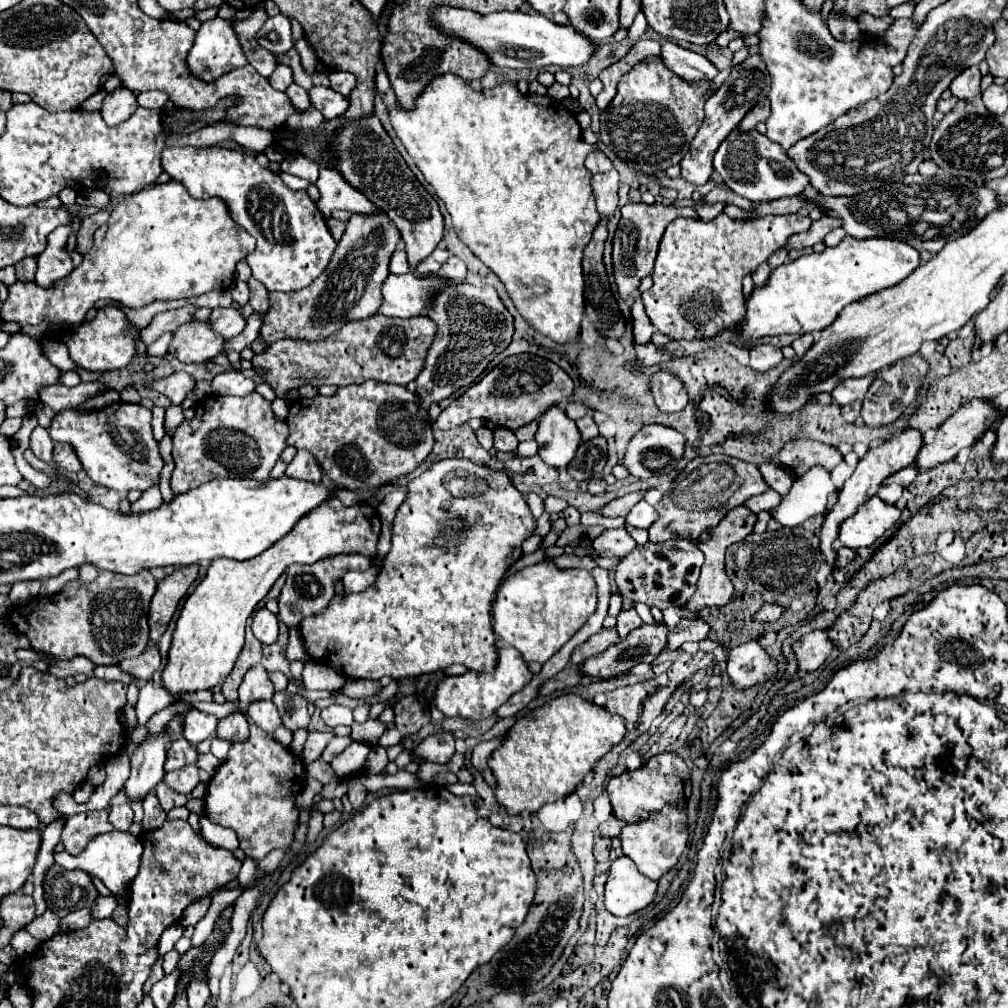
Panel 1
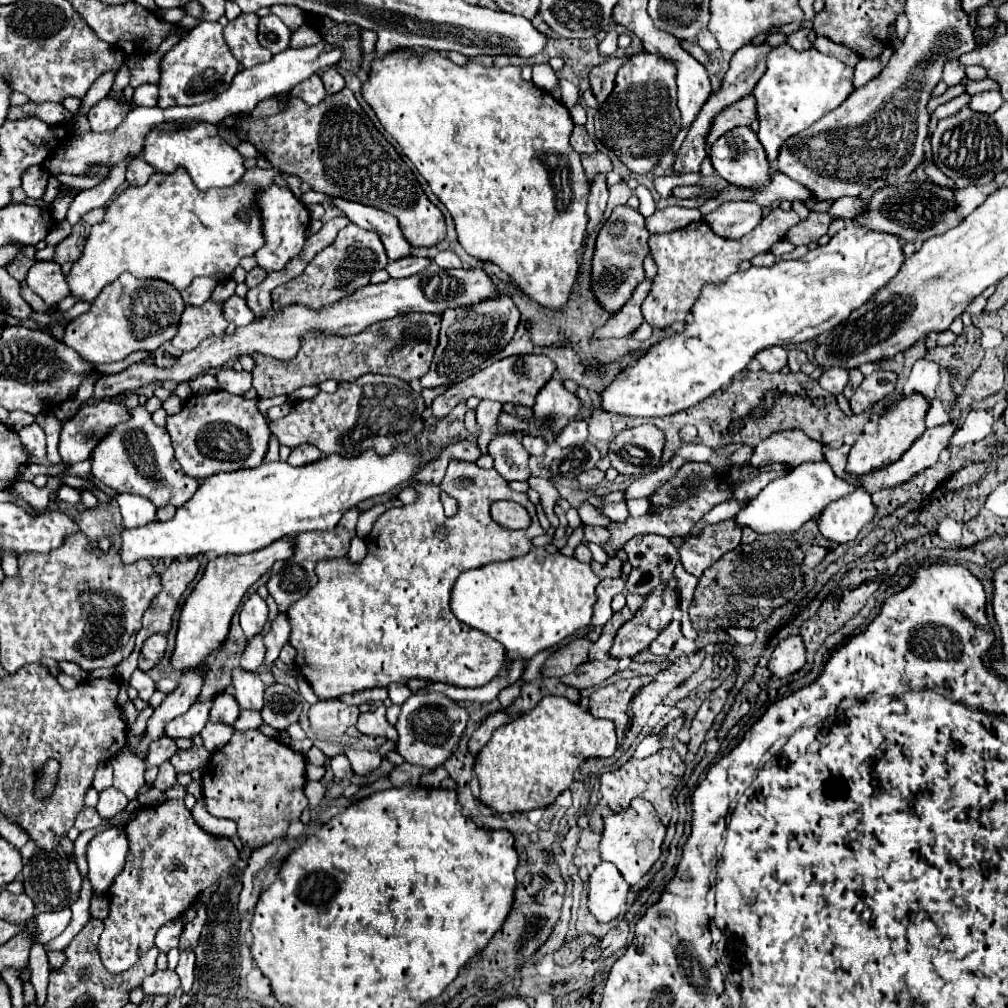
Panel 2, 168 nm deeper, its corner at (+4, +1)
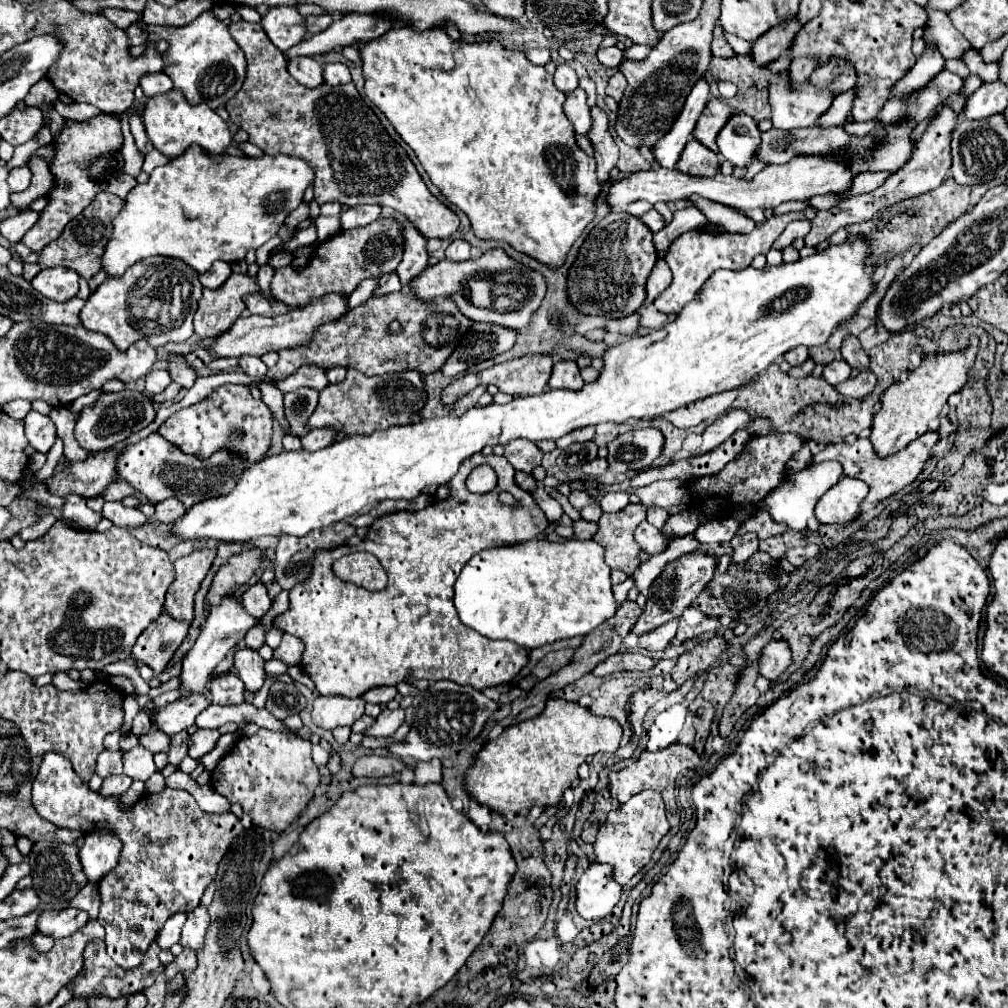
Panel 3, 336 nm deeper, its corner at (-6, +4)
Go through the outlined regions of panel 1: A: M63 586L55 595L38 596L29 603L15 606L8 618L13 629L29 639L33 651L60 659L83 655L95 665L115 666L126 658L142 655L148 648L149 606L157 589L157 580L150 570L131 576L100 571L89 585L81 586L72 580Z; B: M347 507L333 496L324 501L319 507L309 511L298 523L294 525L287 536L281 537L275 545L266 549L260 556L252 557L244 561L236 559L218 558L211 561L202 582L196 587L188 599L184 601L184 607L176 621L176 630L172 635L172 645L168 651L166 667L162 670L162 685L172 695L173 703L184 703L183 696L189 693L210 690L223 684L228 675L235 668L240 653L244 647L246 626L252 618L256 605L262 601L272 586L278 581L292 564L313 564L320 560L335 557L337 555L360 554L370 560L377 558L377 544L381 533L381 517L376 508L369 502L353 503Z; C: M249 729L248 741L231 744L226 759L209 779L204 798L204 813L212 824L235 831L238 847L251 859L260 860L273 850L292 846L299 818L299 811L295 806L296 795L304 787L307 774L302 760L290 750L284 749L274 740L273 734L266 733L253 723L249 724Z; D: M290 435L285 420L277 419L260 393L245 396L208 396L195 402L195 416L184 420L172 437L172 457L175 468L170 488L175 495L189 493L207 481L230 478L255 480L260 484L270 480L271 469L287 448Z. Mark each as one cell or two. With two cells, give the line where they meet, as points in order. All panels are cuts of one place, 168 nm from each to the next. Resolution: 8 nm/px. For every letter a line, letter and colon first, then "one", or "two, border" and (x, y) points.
A: one
B: one
C: one
D: one

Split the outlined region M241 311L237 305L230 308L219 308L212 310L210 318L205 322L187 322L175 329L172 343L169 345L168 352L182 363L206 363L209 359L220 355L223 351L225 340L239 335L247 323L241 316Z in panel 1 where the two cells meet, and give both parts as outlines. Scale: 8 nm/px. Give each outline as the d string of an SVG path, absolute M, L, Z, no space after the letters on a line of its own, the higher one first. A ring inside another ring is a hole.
M237 305L230 308L214 309L206 321L213 333L217 333L217 336L222 336L224 340L228 340L239 335L247 323L240 312Z
M207 321L187 322L175 329L175 335L173 335L168 352L174 355L179 362L185 364L206 363L209 359L222 353L224 342L222 336L217 336L217 333L212 332L212 328L209 328Z

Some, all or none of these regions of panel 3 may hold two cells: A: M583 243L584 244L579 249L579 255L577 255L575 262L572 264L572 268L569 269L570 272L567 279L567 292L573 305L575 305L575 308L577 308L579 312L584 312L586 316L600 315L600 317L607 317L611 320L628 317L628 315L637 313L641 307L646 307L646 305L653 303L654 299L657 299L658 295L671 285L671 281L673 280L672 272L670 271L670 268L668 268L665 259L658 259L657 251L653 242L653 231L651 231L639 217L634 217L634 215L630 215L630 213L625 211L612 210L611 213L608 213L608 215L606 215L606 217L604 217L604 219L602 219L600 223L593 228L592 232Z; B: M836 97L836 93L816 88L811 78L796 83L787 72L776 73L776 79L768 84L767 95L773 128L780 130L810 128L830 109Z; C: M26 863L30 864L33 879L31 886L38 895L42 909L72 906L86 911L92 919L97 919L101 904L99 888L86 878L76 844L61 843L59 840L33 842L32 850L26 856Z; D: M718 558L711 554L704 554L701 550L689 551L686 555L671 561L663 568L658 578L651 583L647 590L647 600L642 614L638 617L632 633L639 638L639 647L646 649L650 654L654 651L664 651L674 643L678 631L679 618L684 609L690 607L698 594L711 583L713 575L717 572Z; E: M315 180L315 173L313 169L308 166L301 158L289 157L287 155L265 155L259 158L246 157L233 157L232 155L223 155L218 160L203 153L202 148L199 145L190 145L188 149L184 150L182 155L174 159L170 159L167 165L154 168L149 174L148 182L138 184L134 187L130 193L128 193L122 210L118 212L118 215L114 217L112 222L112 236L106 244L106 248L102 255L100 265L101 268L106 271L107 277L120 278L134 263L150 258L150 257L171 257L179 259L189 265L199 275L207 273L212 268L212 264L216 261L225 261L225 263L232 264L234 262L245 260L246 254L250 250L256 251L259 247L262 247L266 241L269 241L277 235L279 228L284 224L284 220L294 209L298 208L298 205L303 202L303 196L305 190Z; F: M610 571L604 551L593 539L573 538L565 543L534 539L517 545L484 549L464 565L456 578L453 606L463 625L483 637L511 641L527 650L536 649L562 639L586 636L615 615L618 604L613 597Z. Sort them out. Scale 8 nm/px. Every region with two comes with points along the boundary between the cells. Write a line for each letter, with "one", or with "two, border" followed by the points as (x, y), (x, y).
A: two, border (658, 259), (647, 276), (644, 285), (646, 294), (643, 305)
B: one
C: two, border (88, 882), (71, 899), (69, 905)
D: two, border (677, 619), (668, 620), (645, 632), (639, 638)
E: one
F: one

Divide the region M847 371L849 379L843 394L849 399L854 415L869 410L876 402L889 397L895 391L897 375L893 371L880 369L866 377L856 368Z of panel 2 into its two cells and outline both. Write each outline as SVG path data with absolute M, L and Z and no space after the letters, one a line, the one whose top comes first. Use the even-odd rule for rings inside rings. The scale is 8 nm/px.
M852 368L848 371L848 384L844 387L843 394L846 396L846 399L849 399L852 396L852 393L858 386L860 386L860 383L863 382L863 379L865 376L863 376L862 372L860 372L859 369Z
M883 369L867 375L849 398L853 414L861 414L869 410L876 402L892 395L897 384L896 379L895 372L886 372Z

